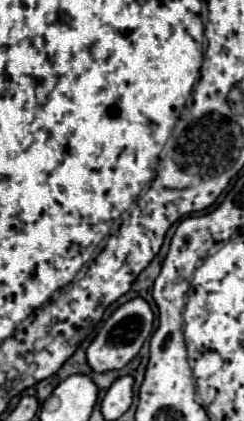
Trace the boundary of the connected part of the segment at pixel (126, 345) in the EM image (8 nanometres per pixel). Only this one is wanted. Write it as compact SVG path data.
M142 297L130 299L128 303L120 305L106 319L106 323L100 329L100 333L96 335L96 339L90 343L90 347L86 351L88 365L92 367L92 371L102 373L102 371L112 371L112 369L122 369L128 361L132 361L138 355L142 343L150 337L152 323L154 323L154 313L152 313L150 305Z

